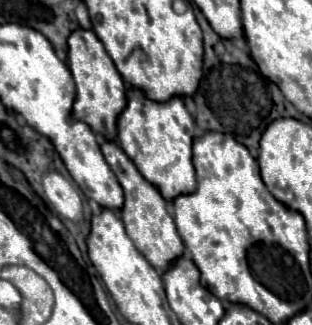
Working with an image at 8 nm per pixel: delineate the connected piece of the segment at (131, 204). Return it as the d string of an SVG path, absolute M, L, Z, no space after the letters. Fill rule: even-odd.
M106 141L102 145L102 153L110 165L110 169L114 171L114 175L118 177L122 189L124 189L124 207L122 207L122 223L126 227L128 237L134 241L136 249L146 257L146 261L156 267L158 271L168 271L170 265L184 253L184 243L178 237L174 219L168 211L168 203L164 201L164 197L158 193L158 189L154 185L150 185L134 167L134 163L126 157L126 153L116 145Z

